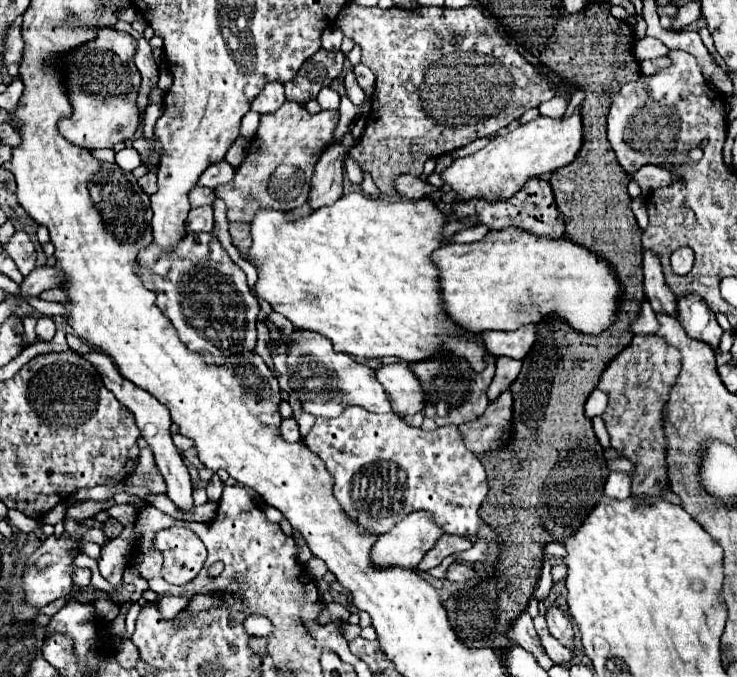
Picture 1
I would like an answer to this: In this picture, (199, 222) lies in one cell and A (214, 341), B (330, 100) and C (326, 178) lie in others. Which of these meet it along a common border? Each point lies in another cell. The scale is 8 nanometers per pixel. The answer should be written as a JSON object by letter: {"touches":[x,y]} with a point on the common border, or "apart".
{"A":{"touches":[200,231]},"B":"apart","C":"apart"}

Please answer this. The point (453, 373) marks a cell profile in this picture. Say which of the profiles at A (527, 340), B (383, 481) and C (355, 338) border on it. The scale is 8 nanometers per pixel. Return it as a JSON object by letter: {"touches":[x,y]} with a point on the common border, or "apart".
{"A":{"touches":[491,353]},"B":{"touches":[449,424]},"C":{"touches":[456,355]}}

